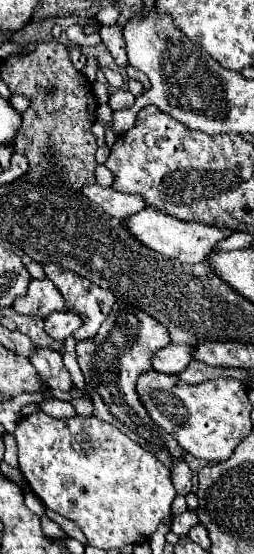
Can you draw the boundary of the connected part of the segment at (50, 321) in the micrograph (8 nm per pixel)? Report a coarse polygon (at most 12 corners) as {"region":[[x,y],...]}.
{"region":[[70,311],[52,313],[44,331],[64,341],[82,325],[82,317]]}

